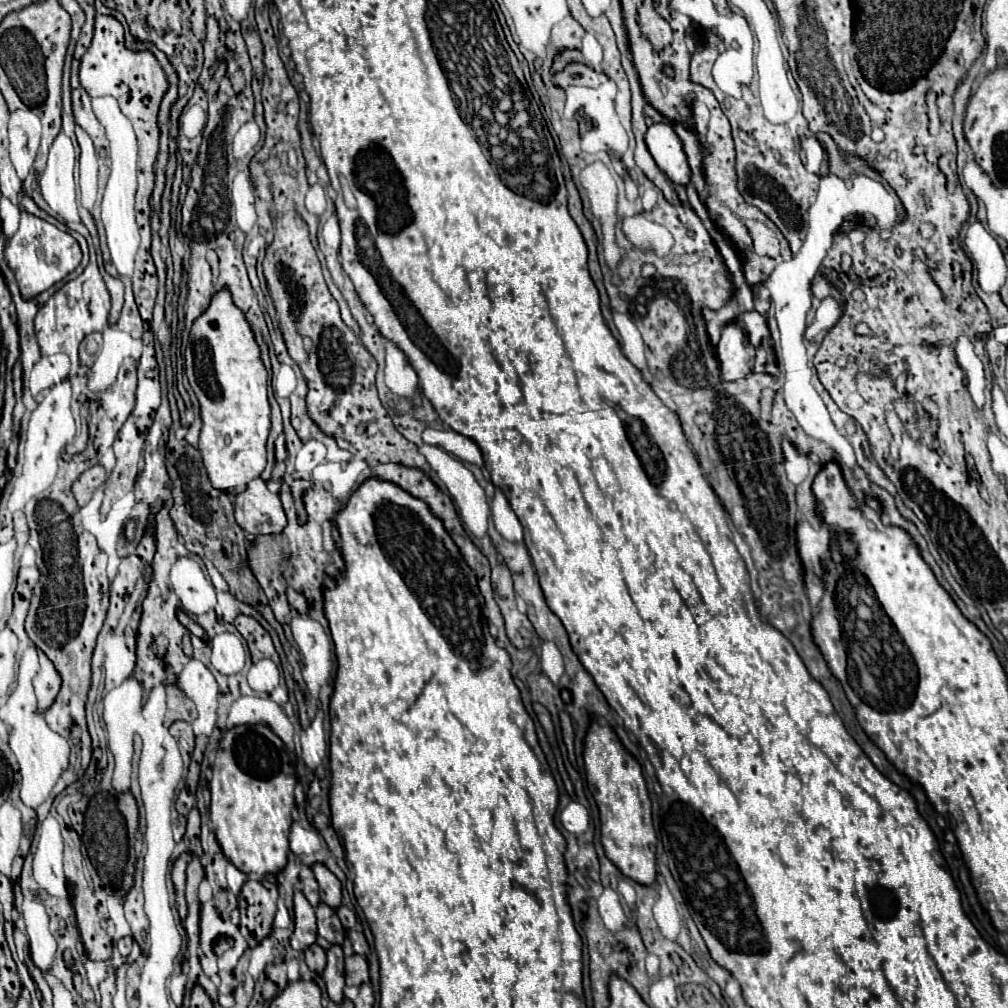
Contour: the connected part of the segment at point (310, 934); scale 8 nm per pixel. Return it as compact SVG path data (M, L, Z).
M302 892L294 894L294 934L292 934L292 948L304 952L306 948L310 948L316 942L316 914L314 908L310 906L310 902L304 898Z

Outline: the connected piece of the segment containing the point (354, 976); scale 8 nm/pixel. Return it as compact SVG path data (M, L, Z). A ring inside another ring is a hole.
M364 956L346 958L346 984L362 986L368 982L368 964Z

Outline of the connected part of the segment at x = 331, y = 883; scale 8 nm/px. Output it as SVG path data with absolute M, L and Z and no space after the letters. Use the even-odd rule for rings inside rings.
M314 864L312 868L318 884L320 884L320 898L326 906L330 906L332 910L342 906L342 886L340 880L322 864Z

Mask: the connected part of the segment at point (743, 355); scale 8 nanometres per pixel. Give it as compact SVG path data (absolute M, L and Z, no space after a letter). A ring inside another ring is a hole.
M728 322L722 328L716 346L722 380L746 378L754 368L754 348L746 340L746 332L738 322Z

